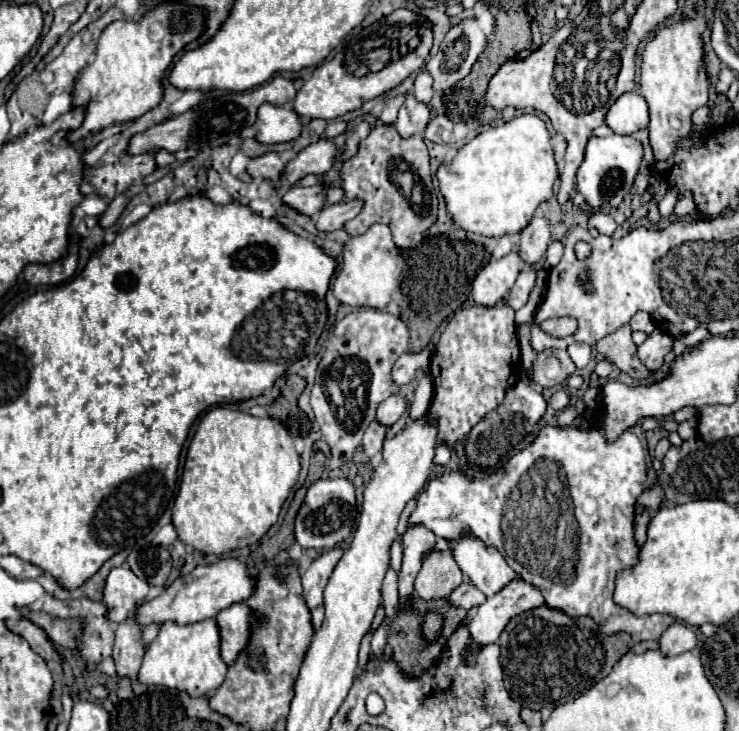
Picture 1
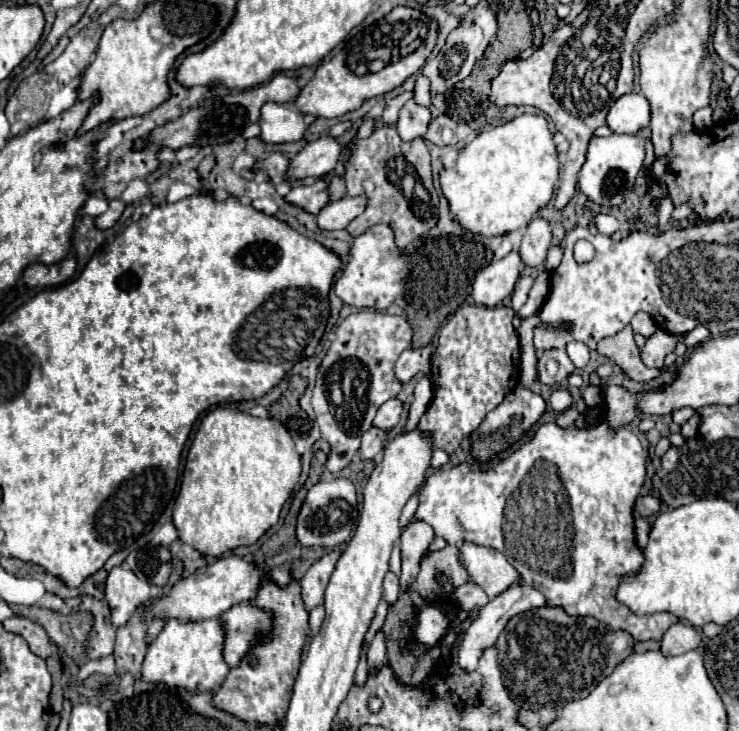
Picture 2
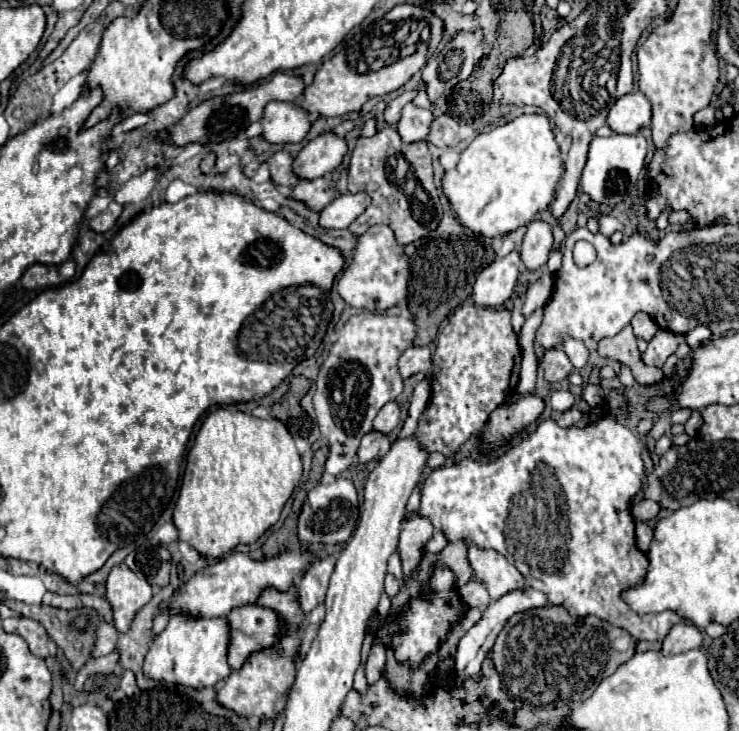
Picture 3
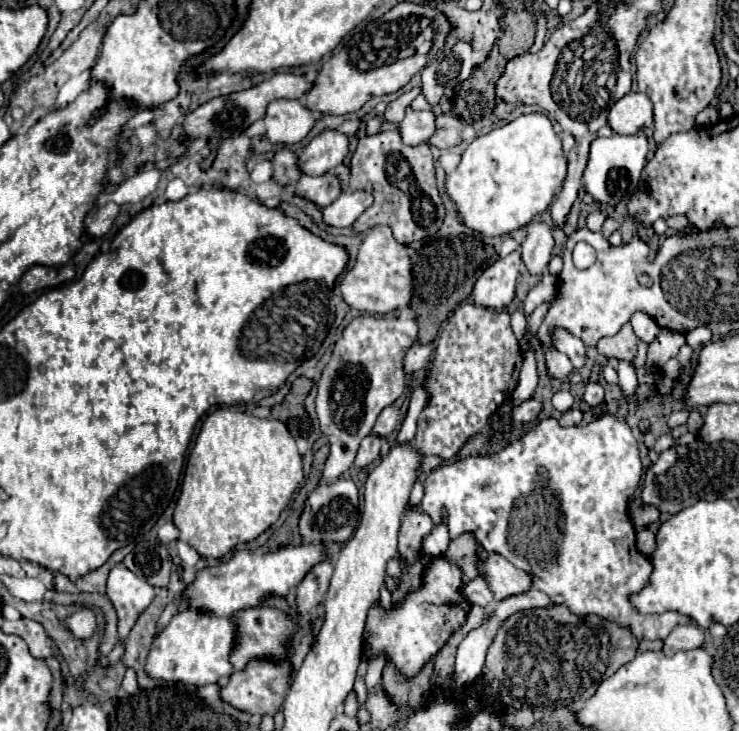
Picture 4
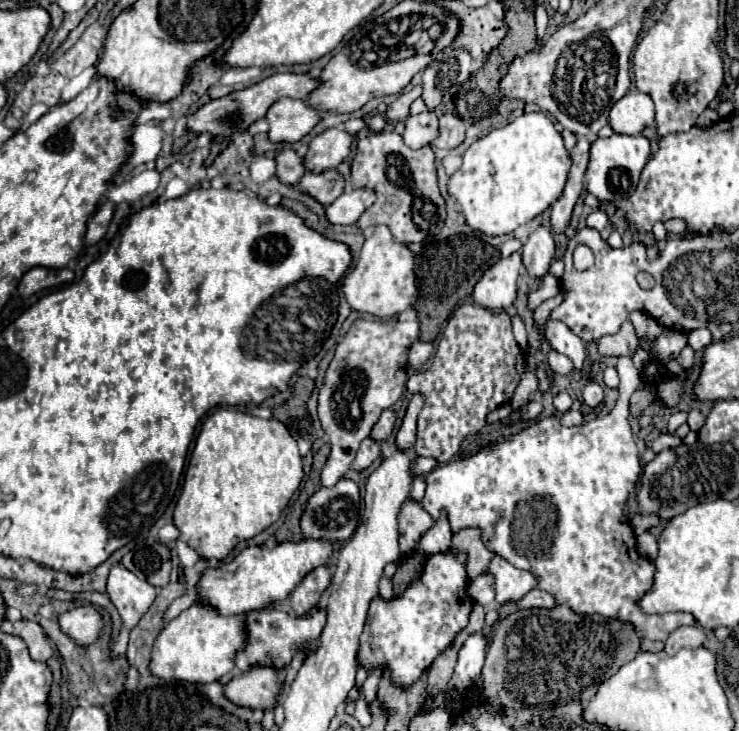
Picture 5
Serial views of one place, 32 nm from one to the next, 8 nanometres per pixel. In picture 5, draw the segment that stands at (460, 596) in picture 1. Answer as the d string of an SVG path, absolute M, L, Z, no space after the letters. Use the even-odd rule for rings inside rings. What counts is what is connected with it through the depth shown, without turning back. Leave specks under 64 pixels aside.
M484 572L480 574L476 580L472 580L468 584L468 594L472 596L474 602L482 604L482 606L492 606L494 604L494 588L492 588L492 574Z

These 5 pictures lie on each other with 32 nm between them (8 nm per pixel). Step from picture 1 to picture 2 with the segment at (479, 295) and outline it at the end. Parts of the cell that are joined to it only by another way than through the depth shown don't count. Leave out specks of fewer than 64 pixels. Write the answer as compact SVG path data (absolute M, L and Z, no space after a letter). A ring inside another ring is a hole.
M512 250L508 256L490 262L476 274L472 298L478 306L494 308L510 298L520 276L520 254Z

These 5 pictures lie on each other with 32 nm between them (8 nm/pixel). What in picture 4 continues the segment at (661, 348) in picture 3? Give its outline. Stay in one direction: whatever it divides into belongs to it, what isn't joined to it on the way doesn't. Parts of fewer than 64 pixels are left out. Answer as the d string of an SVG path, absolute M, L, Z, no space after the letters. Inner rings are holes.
M666 328L648 344L647 365L662 368L670 358L678 356L678 350L686 344L686 336L680 332L668 332Z

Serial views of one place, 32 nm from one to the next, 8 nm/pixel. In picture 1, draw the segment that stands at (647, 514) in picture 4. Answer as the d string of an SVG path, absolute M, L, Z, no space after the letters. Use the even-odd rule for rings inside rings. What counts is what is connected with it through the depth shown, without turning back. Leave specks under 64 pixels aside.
M652 486L650 490L646 490L638 502L636 502L636 514L644 512L644 510L650 510L650 512L656 512L662 504L662 490L658 486Z

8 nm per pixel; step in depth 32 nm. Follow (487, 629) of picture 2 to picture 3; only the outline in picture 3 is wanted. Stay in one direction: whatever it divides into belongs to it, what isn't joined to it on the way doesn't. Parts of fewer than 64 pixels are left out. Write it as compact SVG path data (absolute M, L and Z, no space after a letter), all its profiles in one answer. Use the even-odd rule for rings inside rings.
M534 588L514 590L514 592L506 594L506 596L502 596L500 600L492 602L492 604L484 610L482 620L480 620L476 626L472 626L472 628L466 632L466 636L460 640L460 644L458 644L456 664L454 664L456 682L462 684L464 680L468 680L468 678L472 678L472 676L476 676L476 674L480 672L482 662L484 662L488 650L492 648L492 644L494 644L498 632L502 630L502 626L506 624L506 620L508 620L512 614L516 614L516 612L524 612L524 610L530 610L530 608L540 608L540 606L548 606L548 598L544 596L544 592L538 592L538 590L534 590Z

